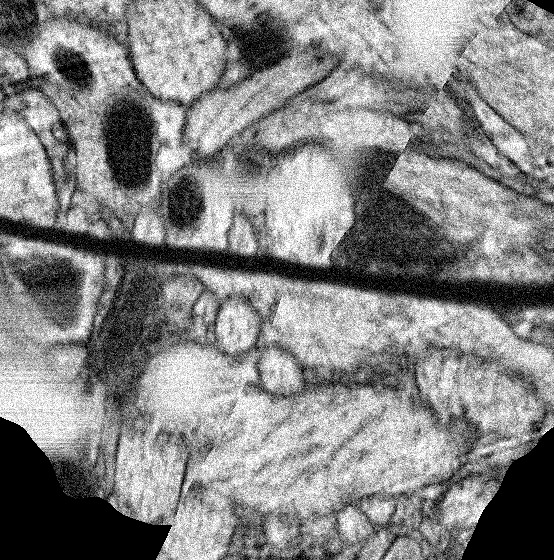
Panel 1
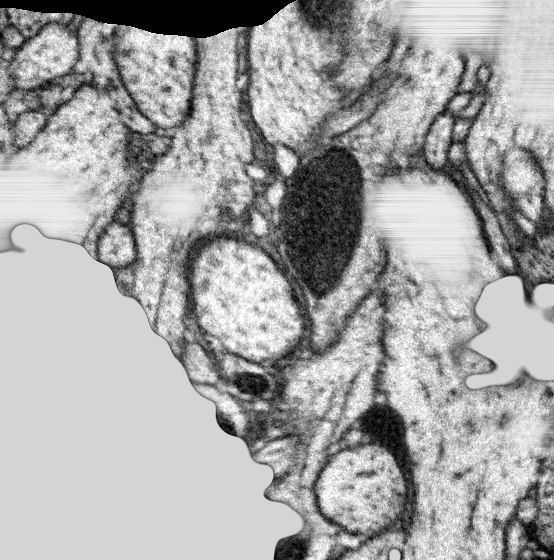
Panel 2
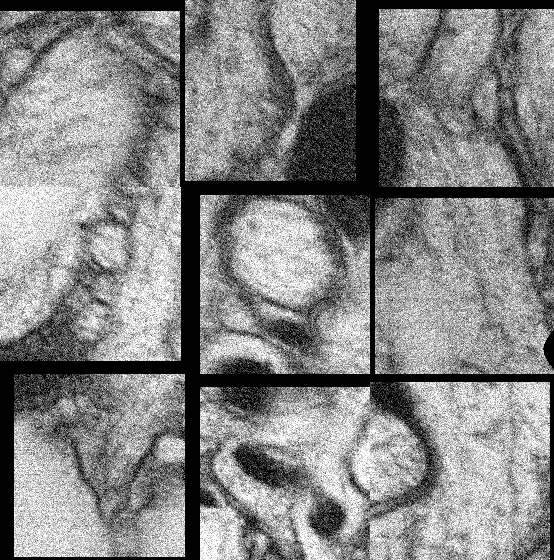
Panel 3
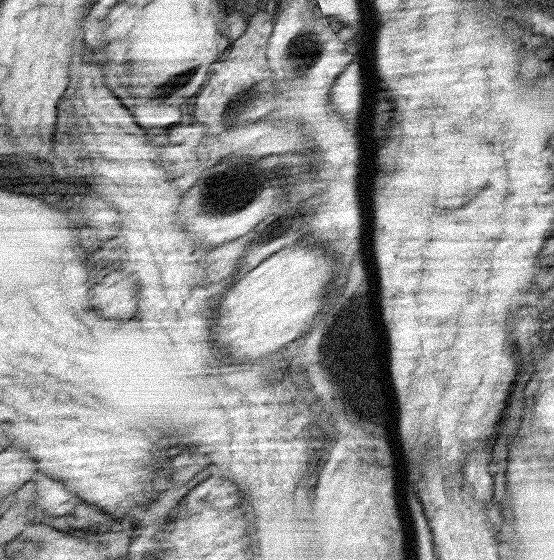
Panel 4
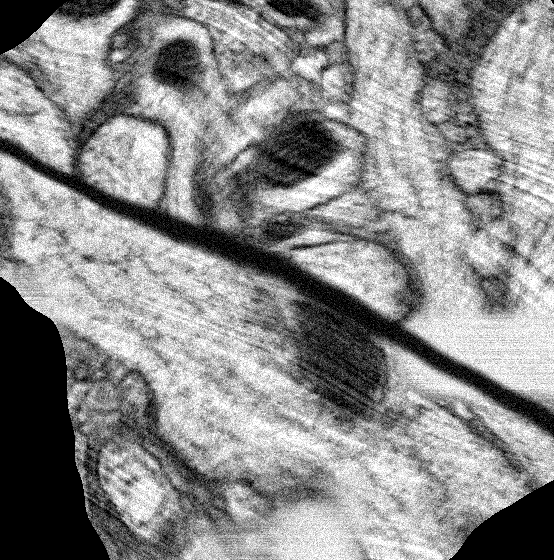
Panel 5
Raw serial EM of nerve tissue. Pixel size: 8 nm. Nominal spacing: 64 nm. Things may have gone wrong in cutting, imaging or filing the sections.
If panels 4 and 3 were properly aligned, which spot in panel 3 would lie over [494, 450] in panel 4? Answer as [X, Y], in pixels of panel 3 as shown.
[502, 117]

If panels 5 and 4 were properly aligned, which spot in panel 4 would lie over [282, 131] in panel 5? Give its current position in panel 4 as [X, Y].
[232, 168]

